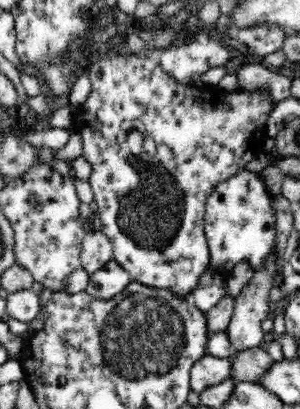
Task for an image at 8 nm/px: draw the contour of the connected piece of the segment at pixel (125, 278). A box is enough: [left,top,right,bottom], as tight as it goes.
[86,258,131,299]

